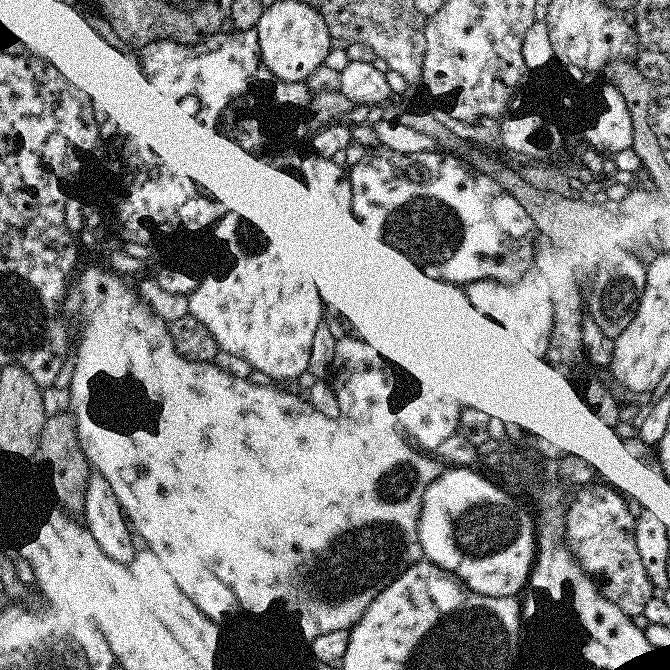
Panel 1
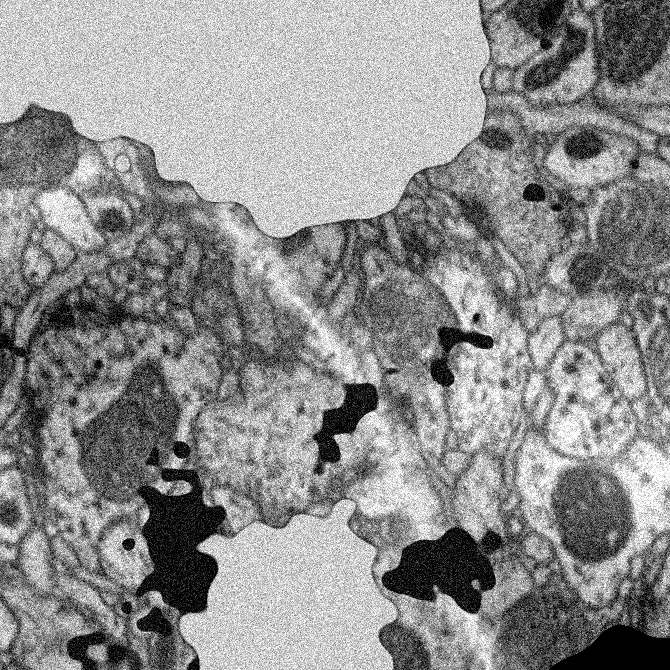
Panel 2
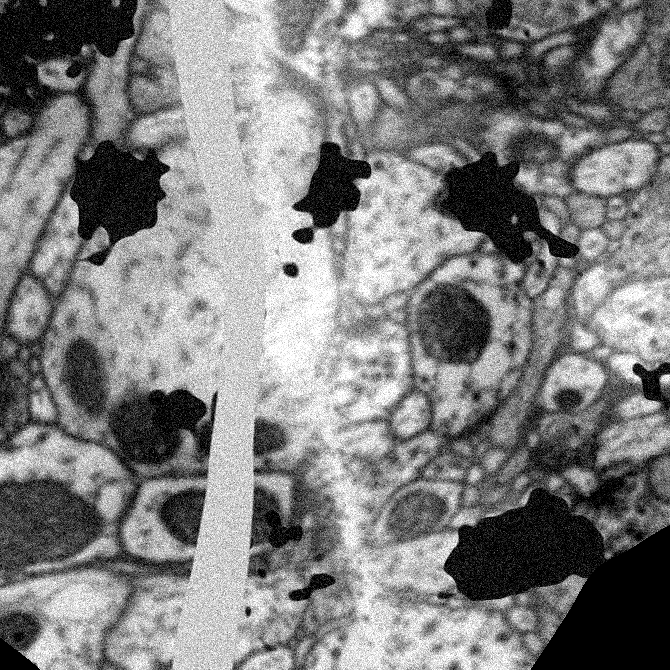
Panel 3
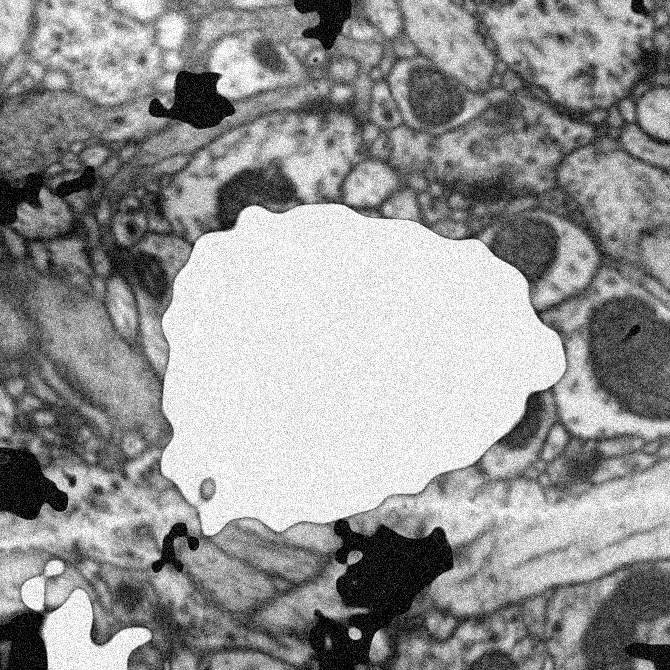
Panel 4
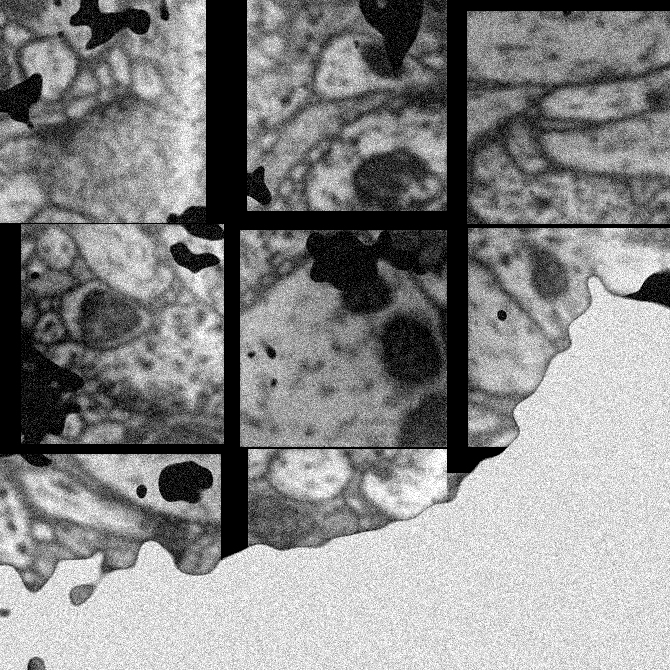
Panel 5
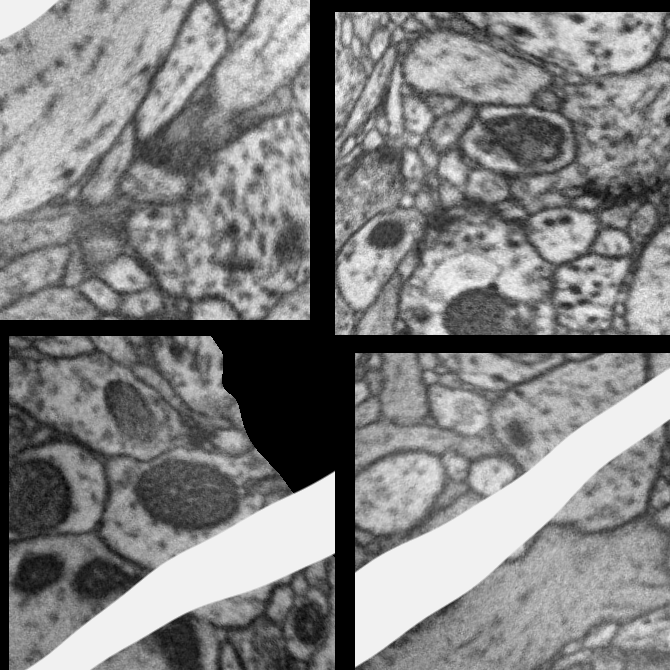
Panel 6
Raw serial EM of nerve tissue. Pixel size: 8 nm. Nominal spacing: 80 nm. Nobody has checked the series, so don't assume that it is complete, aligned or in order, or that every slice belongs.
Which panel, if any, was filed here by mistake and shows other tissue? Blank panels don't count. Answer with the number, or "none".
2

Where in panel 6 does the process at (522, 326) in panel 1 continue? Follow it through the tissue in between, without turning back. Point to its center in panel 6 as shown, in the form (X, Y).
(614, 242)

